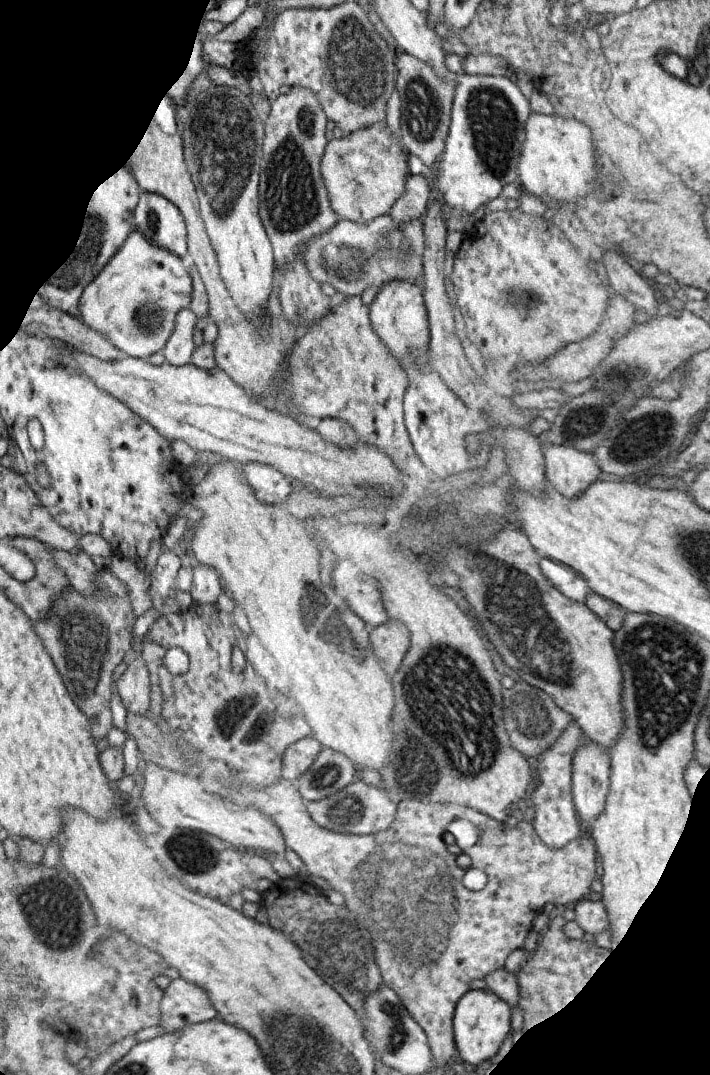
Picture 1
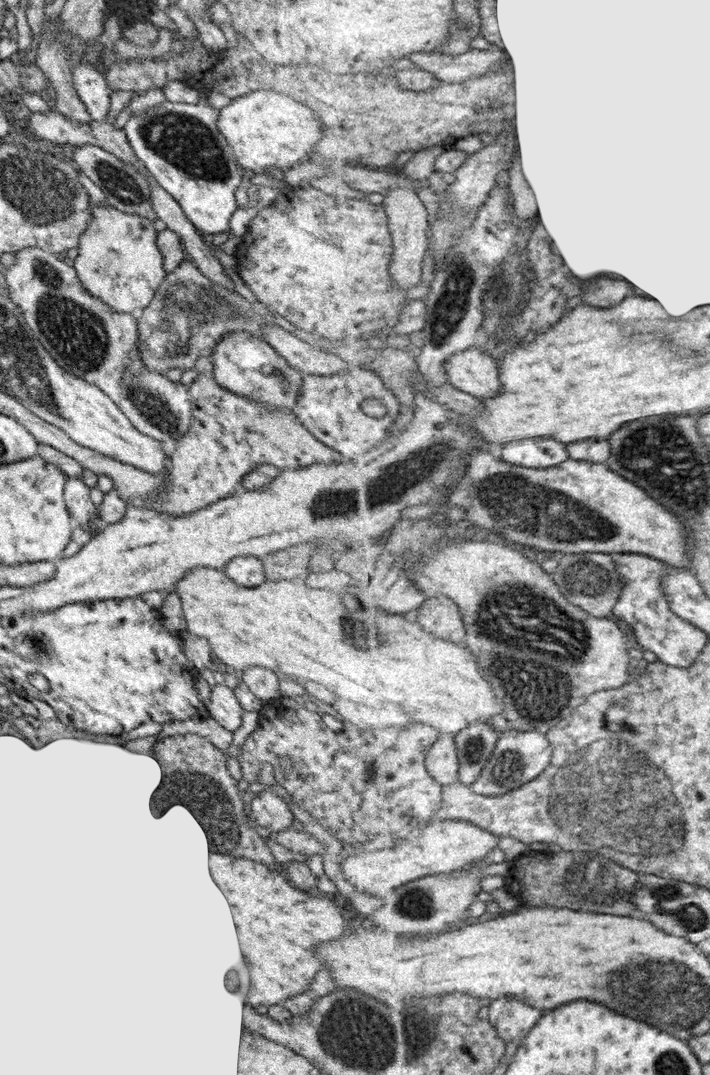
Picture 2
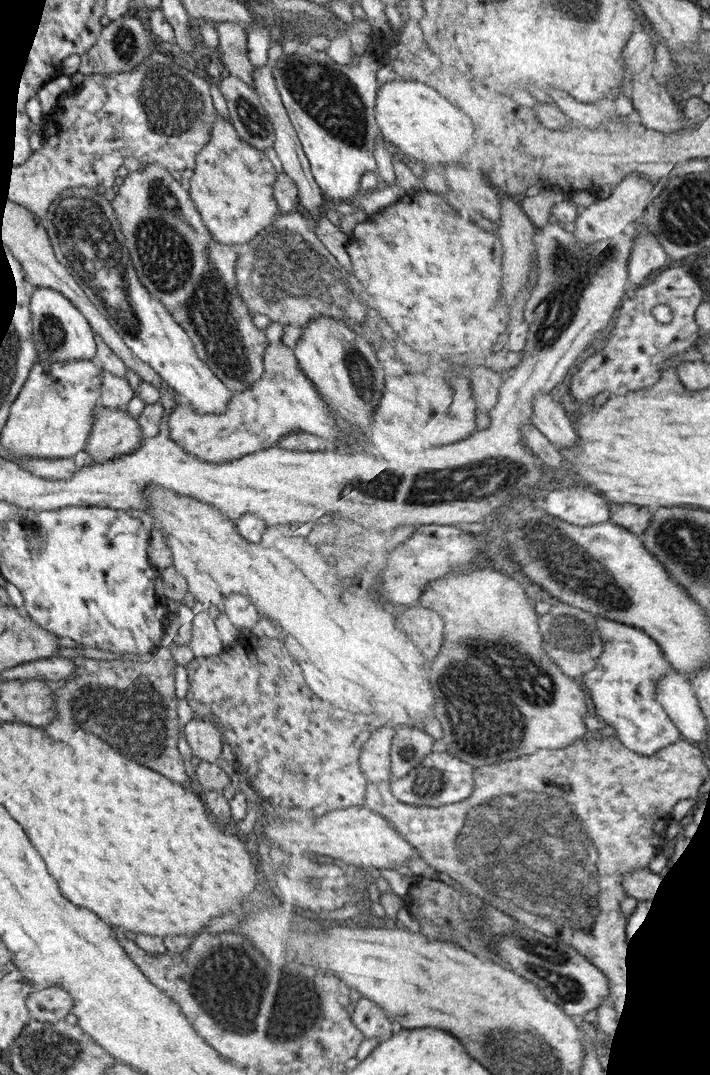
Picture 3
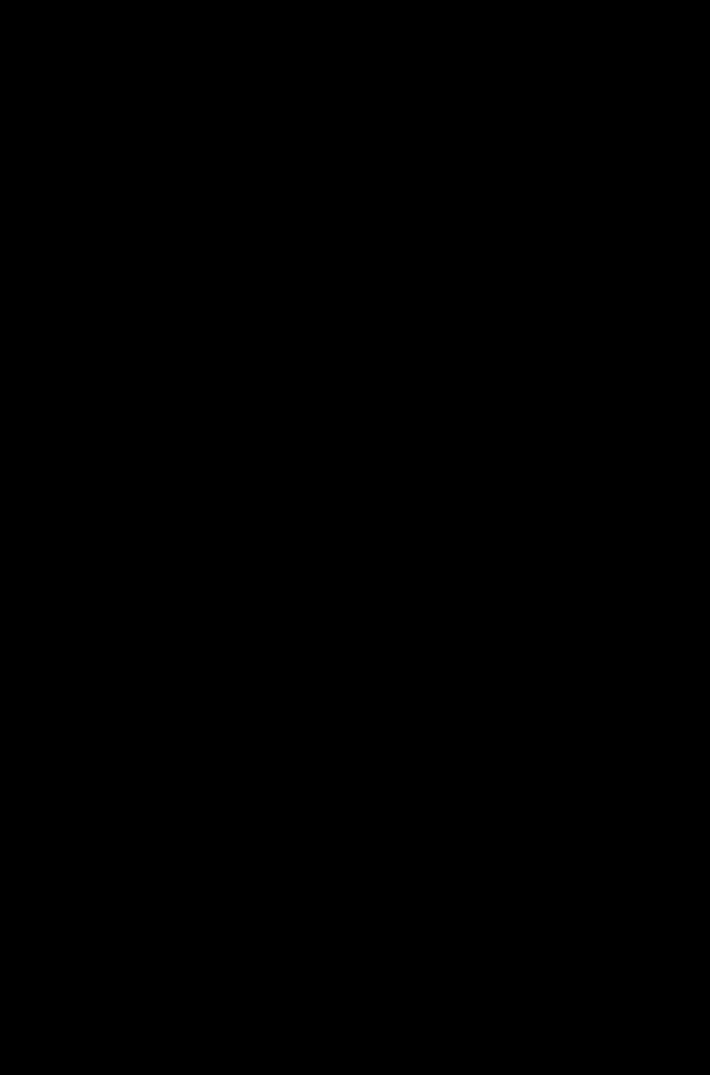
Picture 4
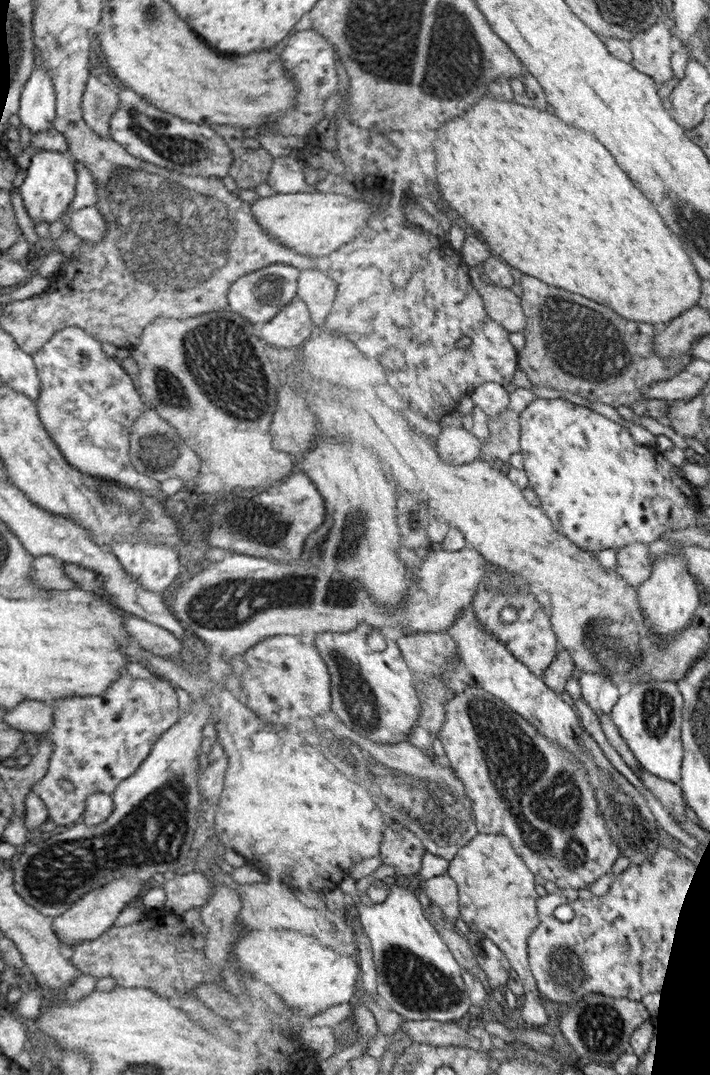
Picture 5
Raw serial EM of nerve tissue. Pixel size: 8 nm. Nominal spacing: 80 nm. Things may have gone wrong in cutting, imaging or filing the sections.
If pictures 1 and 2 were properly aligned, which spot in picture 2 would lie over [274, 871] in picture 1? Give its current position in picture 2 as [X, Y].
[496, 863]

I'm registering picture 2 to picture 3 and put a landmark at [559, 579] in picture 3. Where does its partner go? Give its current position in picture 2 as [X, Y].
[547, 529]

